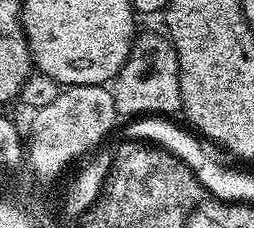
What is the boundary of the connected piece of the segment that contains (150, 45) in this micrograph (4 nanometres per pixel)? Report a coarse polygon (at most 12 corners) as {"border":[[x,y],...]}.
{"border":[[139,33],[114,77],[122,116],[181,111],[178,57]]}

